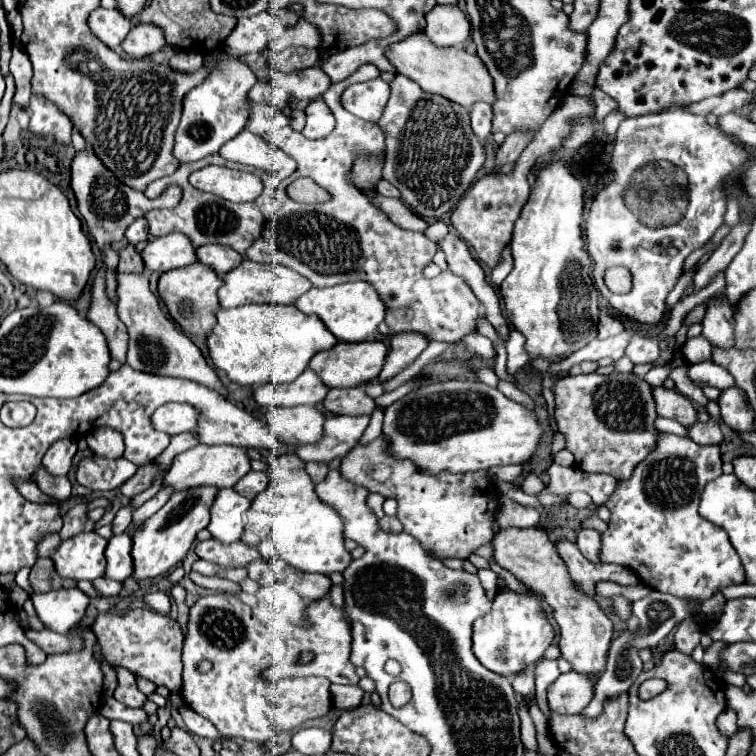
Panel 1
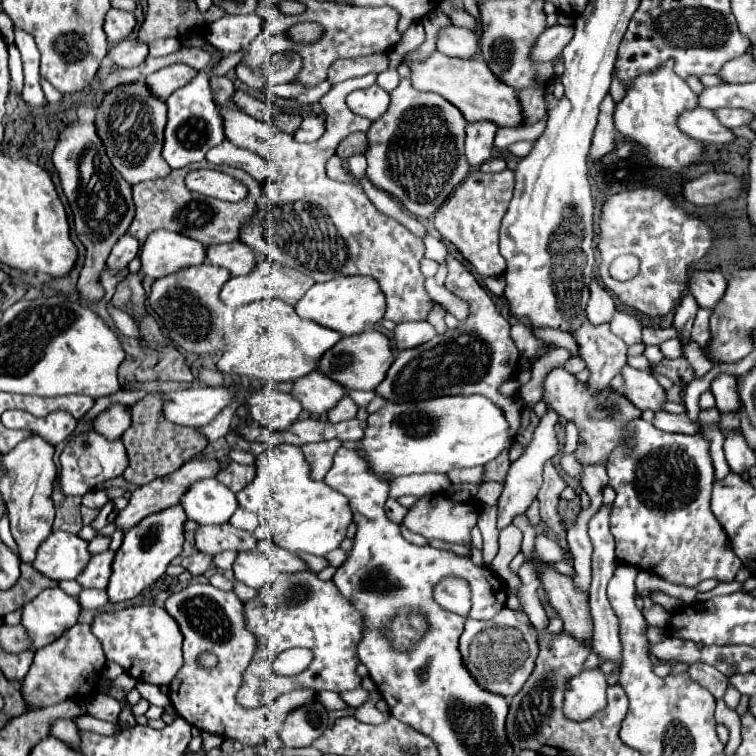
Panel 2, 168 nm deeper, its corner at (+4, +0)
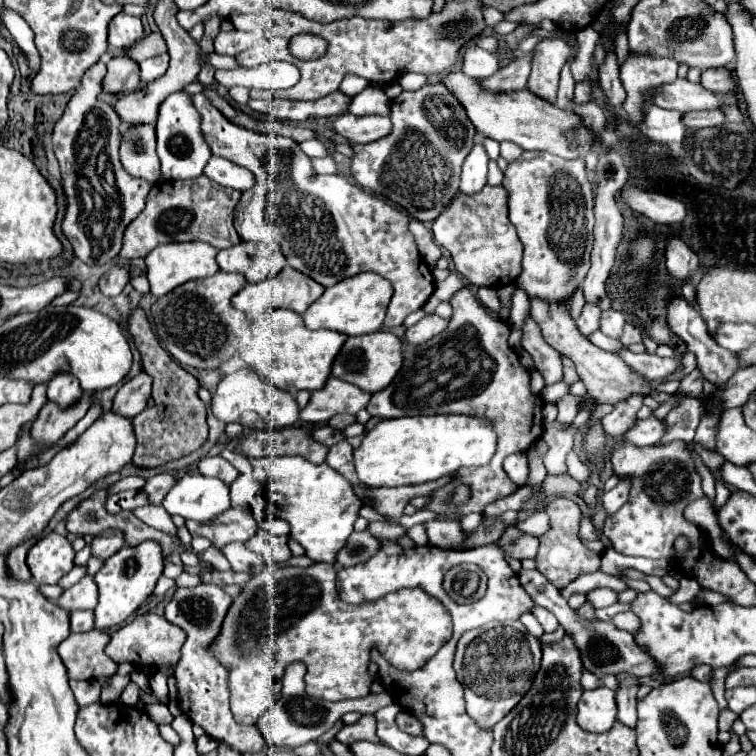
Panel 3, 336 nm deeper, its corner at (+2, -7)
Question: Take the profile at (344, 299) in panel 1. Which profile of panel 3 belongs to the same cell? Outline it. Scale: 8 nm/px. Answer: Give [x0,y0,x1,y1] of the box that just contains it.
[304,273,392,335]

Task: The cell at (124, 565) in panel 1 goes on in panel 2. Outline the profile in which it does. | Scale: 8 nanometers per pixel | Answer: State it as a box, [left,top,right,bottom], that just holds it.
[78,550,116,588]

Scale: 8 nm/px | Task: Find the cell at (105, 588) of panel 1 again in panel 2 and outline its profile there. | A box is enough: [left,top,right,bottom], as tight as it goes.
[78,588,108,610]

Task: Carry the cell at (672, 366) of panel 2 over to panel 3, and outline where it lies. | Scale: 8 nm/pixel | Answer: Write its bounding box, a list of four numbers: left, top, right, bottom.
[618,347,678,381]

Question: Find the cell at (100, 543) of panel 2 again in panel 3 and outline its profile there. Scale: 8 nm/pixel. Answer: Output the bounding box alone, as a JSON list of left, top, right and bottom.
[58,567,86,589]

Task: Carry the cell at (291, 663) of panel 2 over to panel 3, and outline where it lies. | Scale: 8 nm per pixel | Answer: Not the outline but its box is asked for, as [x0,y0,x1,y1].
[256,663,394,749]

